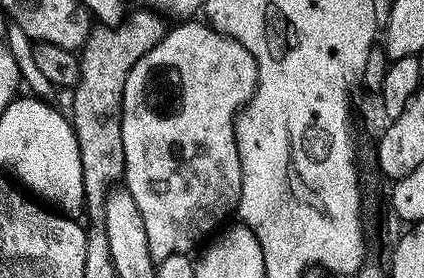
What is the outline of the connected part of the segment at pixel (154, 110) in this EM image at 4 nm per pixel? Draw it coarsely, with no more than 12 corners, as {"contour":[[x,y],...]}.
{"contour":[[199,20],[124,82],[124,187],[156,262],[237,209],[258,67]]}

